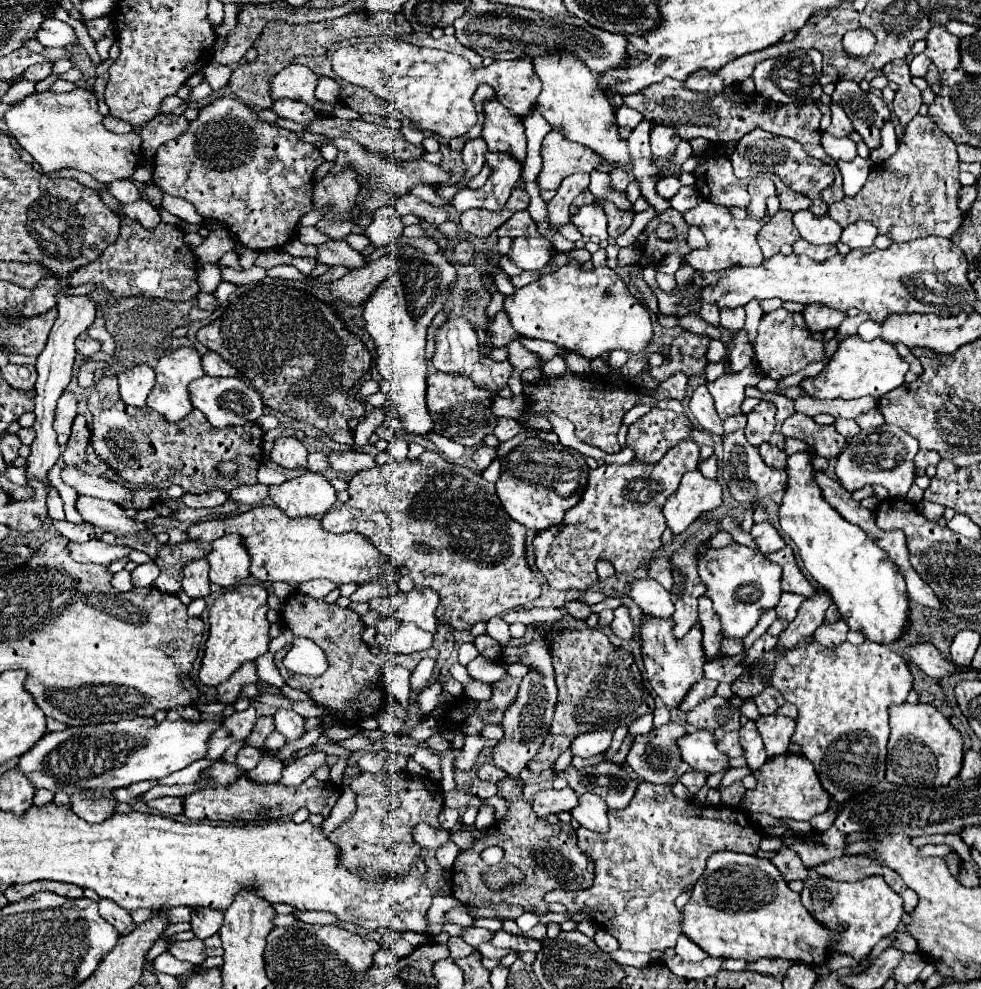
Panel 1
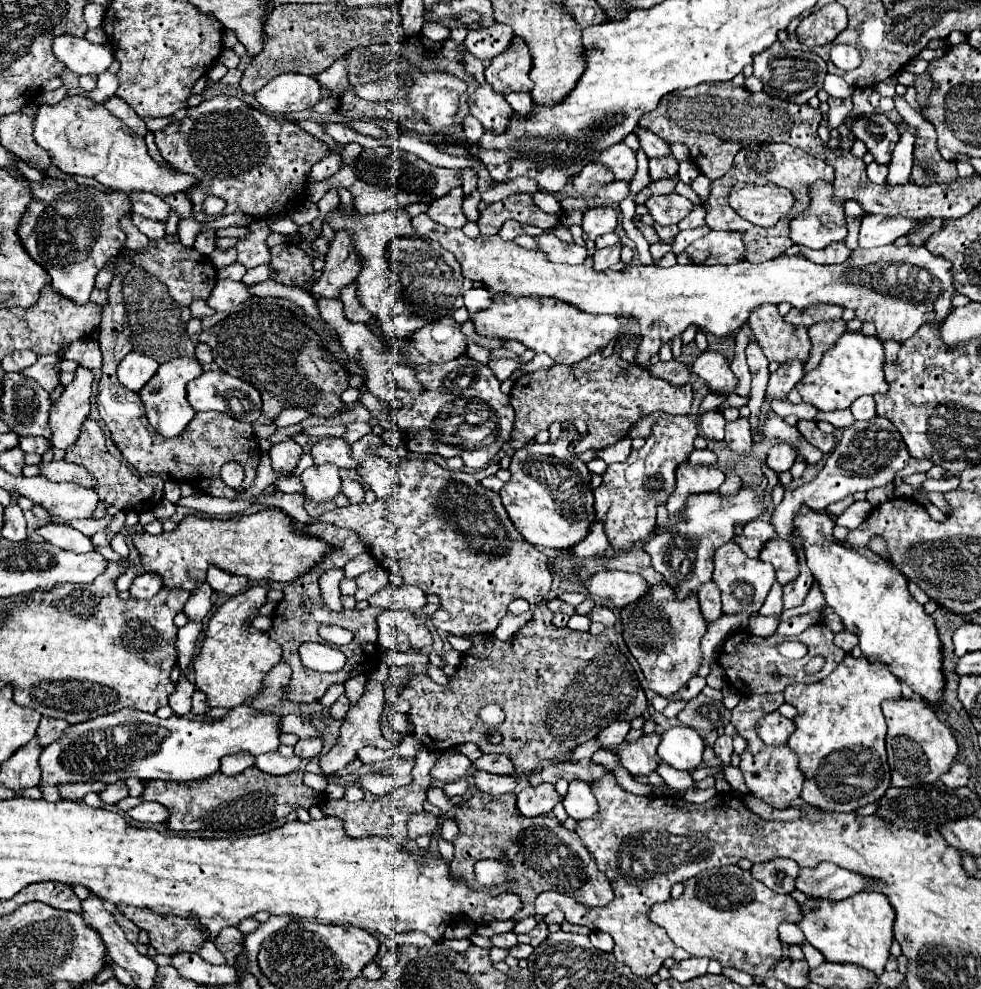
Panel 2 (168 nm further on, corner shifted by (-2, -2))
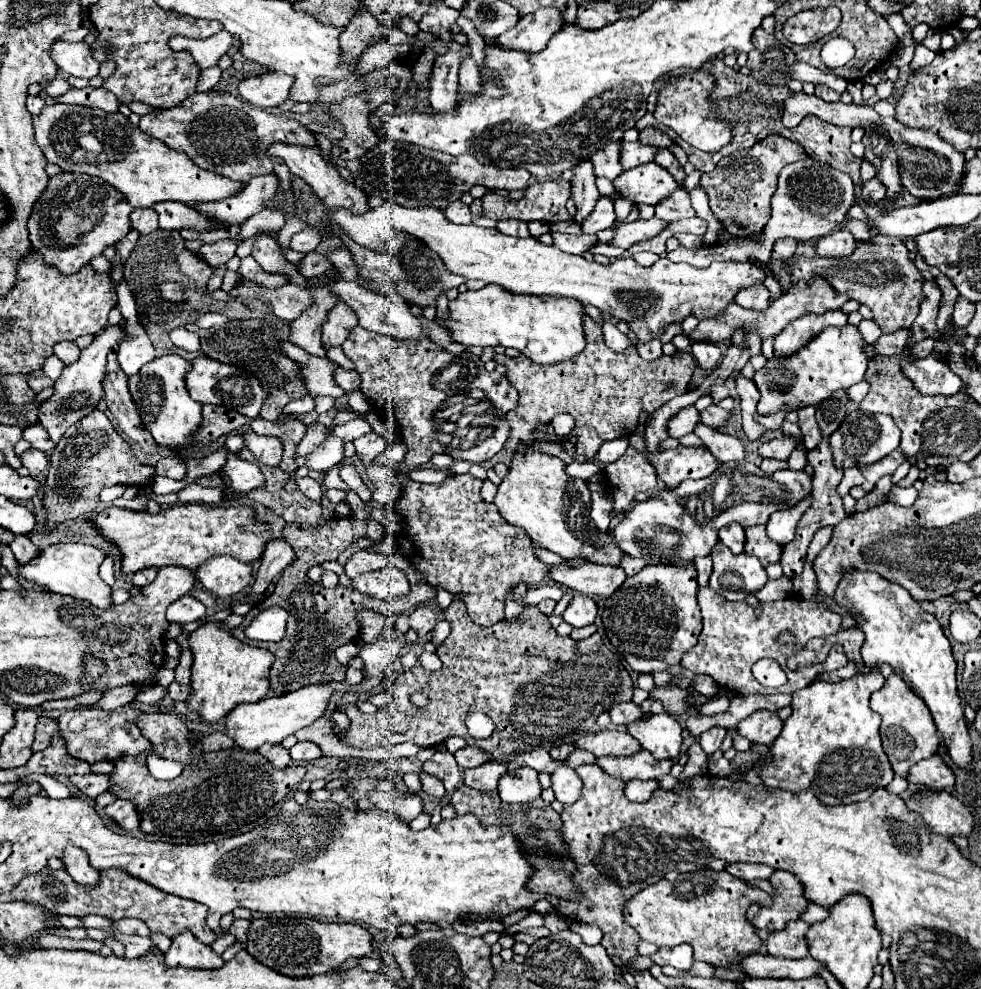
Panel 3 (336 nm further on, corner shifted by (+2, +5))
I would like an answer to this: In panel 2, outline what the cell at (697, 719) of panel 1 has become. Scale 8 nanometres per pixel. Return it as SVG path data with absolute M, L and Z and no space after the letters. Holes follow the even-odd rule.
M703 693L693 697L691 701L687 701L687 705L683 707L683 711L677 715L677 719L691 729L717 729L717 727L725 727L731 719L731 711L725 709L723 701L715 701L705 697Z

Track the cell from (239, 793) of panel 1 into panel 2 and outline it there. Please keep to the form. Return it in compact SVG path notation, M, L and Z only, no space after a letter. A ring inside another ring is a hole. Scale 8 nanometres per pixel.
M249 767L233 777L223 775L221 771L187 783L169 783L169 781L143 781L145 789L141 793L143 801L157 801L169 811L167 829L171 831L231 831L237 829L257 829L259 825L267 825L273 819L287 817L293 809L311 805L319 805L323 799L321 793L305 787L303 773L295 771L281 777L271 777L257 767Z

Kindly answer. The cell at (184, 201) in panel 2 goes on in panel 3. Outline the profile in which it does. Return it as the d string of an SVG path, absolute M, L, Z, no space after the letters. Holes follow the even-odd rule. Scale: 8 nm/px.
M273 174L271 176L257 176L243 188L241 194L237 194L229 200L191 204L191 208L221 226L243 224L253 214L261 212L265 202L275 196L277 184L279 184L279 180Z

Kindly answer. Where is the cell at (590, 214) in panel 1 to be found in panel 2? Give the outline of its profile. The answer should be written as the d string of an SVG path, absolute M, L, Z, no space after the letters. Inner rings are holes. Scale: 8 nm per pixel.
M601 207L601 209L589 209L583 215L583 231L589 239L597 239L603 233L611 233L617 227L617 215L619 211L613 207Z

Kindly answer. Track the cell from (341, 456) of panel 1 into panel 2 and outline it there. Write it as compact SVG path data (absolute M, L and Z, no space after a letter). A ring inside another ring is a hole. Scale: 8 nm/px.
M323 437L311 447L311 455L315 465L335 463L341 469L353 469L357 463L349 457L349 443L339 437Z

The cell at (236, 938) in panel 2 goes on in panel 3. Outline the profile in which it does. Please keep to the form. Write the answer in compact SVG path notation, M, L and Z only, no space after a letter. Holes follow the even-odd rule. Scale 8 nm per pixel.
M235 920L227 932L231 932L237 942L245 942L245 940L247 940L247 930L249 930L249 926L251 926L249 920Z

